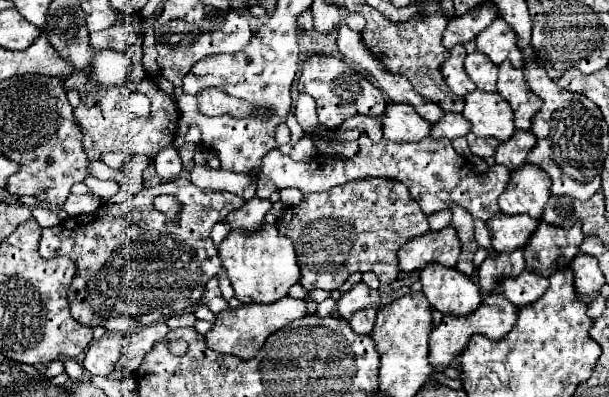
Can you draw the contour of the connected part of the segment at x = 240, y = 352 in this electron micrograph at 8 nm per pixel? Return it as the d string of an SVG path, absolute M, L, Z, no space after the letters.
M289 295L281 297L277 303L269 303L269 305L243 305L241 309L227 309L223 313L217 315L215 325L211 327L211 331L205 335L207 345L217 351L217 353L227 353L227 355L235 355L241 359L253 359L253 355L259 353L259 349L263 347L263 343L267 341L267 337L271 333L275 333L277 329L285 327L287 323L305 317L307 315L307 301L305 299L293 299Z

